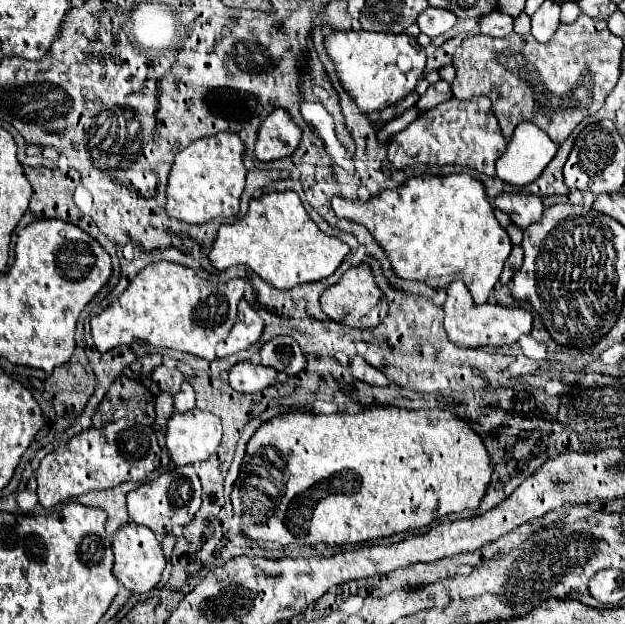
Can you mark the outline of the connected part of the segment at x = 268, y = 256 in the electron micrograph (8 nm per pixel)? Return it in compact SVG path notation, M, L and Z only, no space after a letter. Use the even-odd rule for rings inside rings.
M272 192L252 200L244 218L234 224L224 224L218 230L216 242L208 254L216 270L226 270L232 264L252 268L262 280L278 290L290 290L300 284L328 278L350 252L348 244L326 236L312 222L296 192Z

